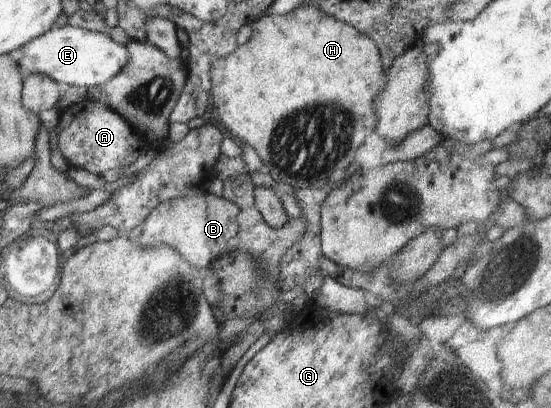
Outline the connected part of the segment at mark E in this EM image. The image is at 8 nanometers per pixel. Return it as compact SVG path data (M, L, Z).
M53 26L43 36L30 40L22 46L23 57L17 61L22 74L41 73L58 83L70 86L85 86L90 89L108 83L128 67L129 51L125 44L117 43L107 33L90 31L81 27Z

